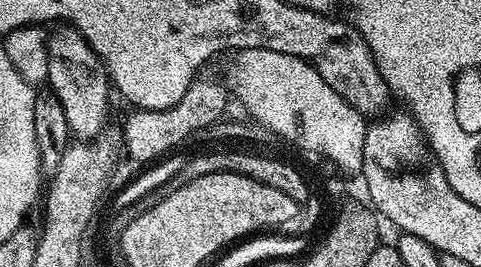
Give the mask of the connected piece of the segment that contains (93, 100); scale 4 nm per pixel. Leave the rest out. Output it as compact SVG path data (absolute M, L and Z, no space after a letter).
M61 26L47 40L48 76L52 95L57 98L66 113L70 131L80 139L87 140L92 133L99 132L106 125L107 106L111 83L104 63L87 44L84 36L71 26Z

